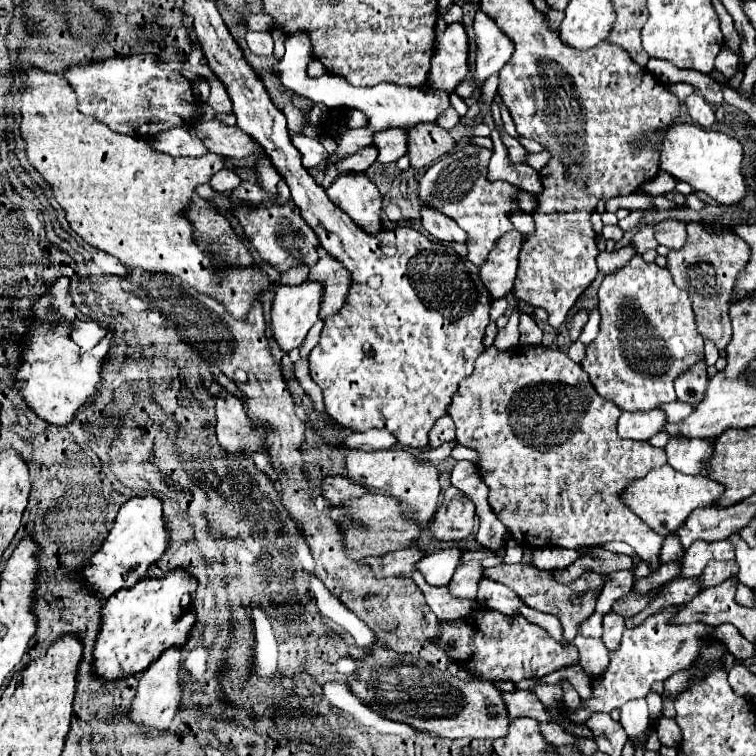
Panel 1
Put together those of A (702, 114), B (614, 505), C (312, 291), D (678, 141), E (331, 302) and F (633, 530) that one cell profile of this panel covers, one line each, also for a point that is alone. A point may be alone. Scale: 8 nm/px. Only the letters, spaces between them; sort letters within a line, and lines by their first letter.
A
B F
C
D
E

